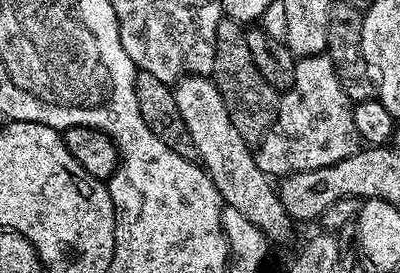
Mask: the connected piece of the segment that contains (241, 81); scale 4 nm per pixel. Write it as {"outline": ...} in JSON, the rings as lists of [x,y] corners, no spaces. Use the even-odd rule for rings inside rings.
{"outline":[[[222,17],[217,29],[215,64],[211,77],[223,96],[223,104],[227,104],[227,116],[231,116],[231,124],[235,124],[239,136],[243,136],[247,143],[257,144],[277,121],[279,91],[267,84],[263,76],[259,76],[259,68],[255,68],[255,60],[251,60],[251,48],[247,48],[245,31],[246,27],[242,23]]]}

